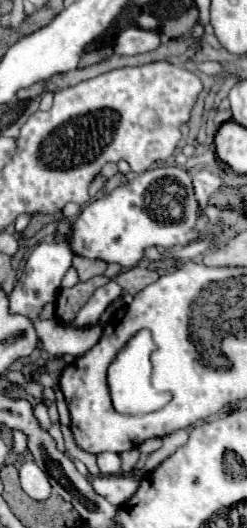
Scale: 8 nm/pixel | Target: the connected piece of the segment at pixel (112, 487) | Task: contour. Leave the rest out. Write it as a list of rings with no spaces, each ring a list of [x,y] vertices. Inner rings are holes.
[[[119,474],[119,476],[99,476],[91,484],[93,484],[97,494],[107,498],[115,506],[125,504],[137,492],[137,486],[139,486],[139,482],[135,482],[131,476],[123,476],[123,474]]]

